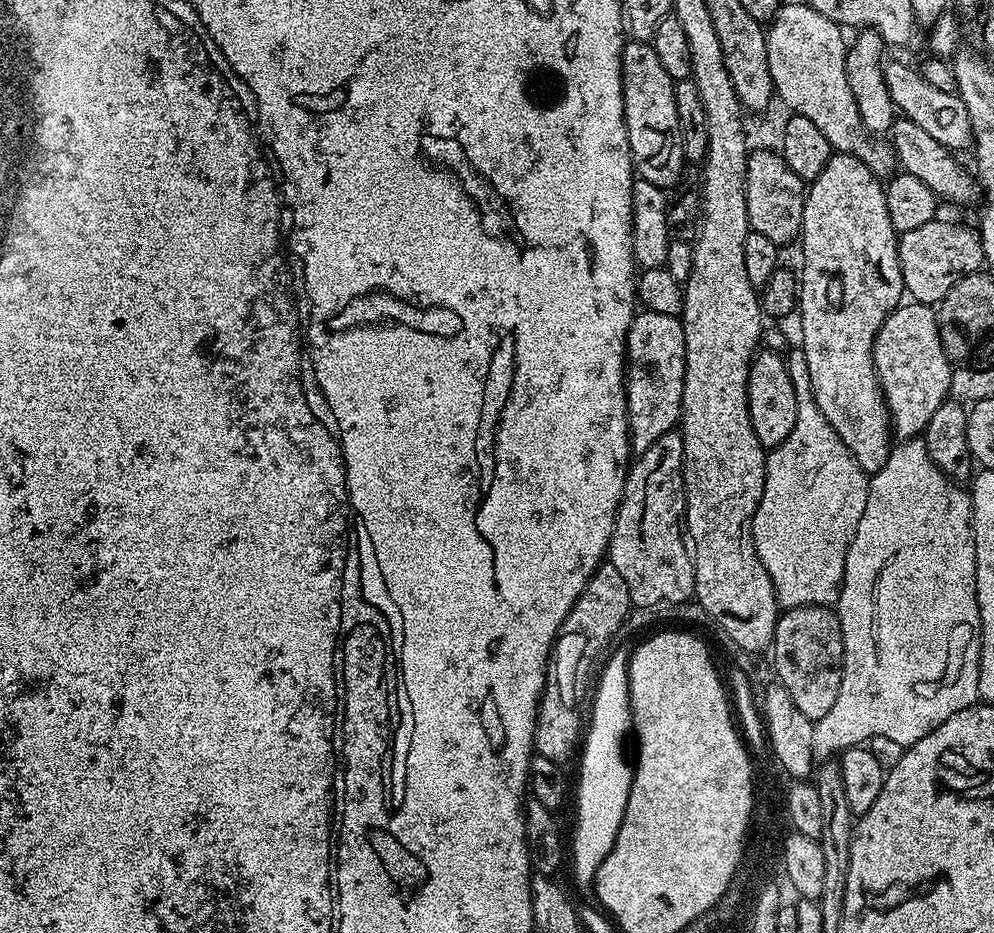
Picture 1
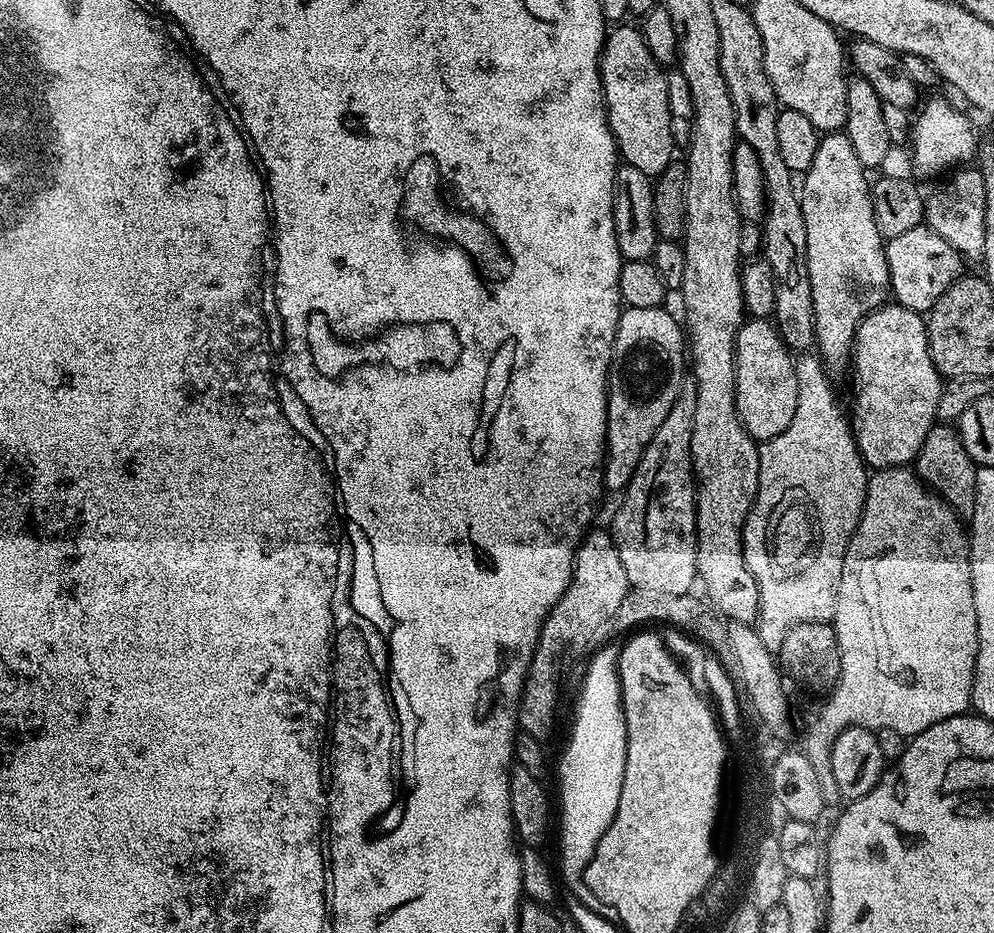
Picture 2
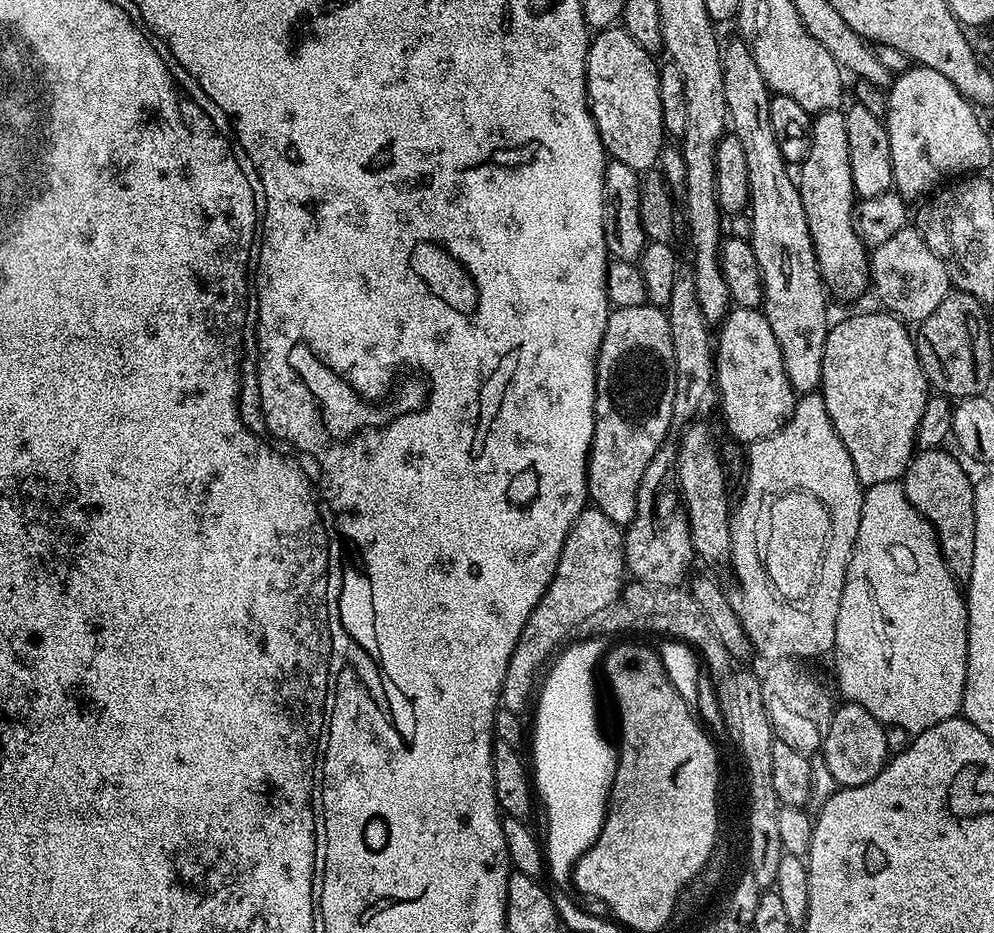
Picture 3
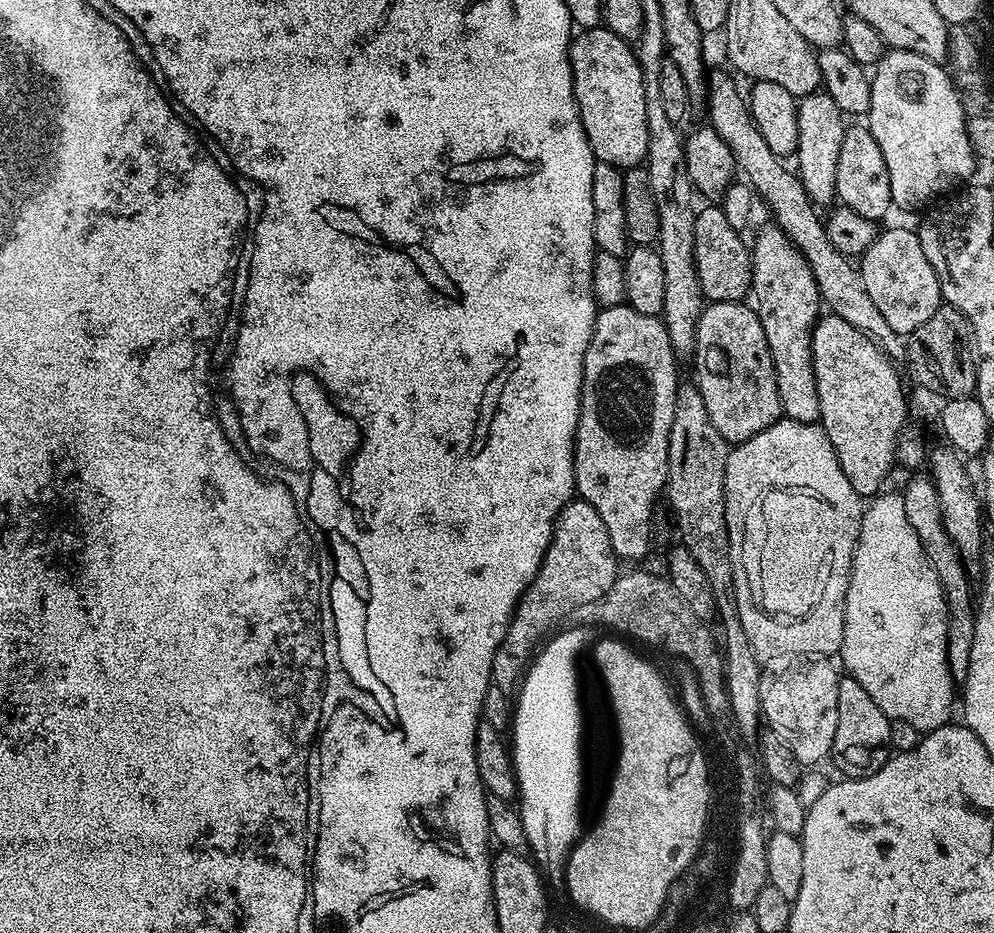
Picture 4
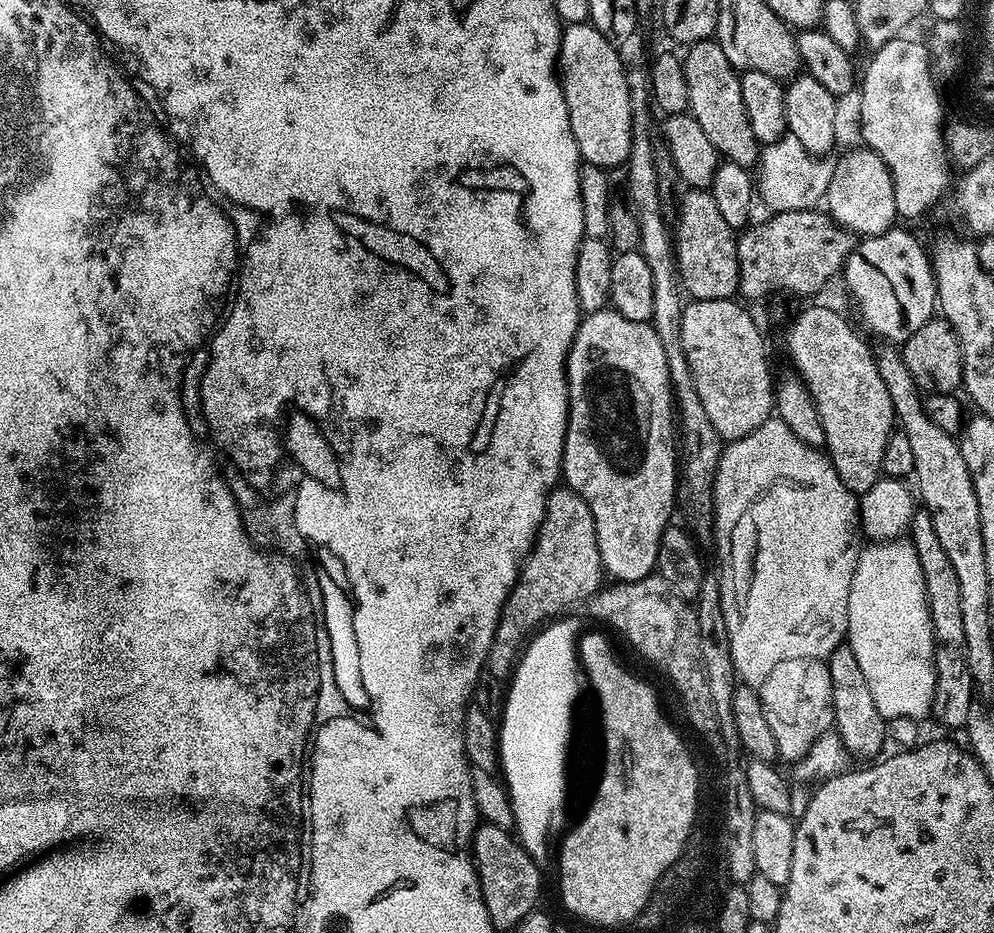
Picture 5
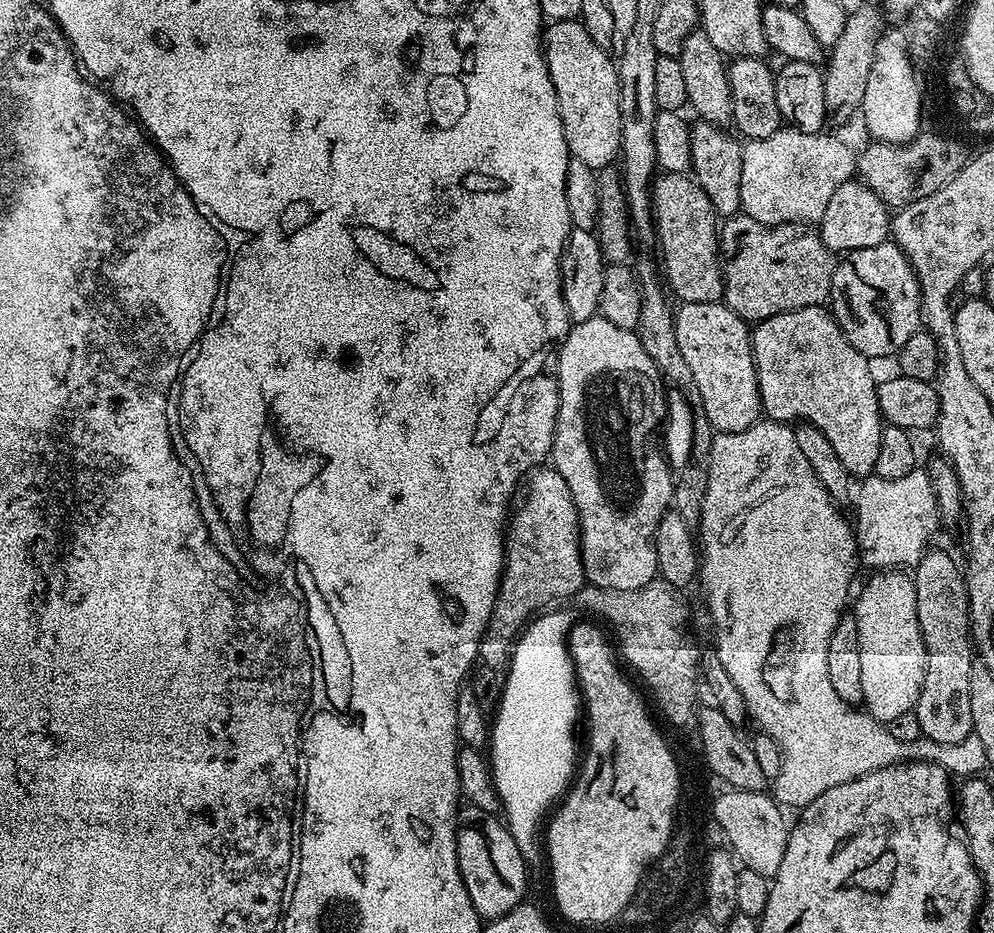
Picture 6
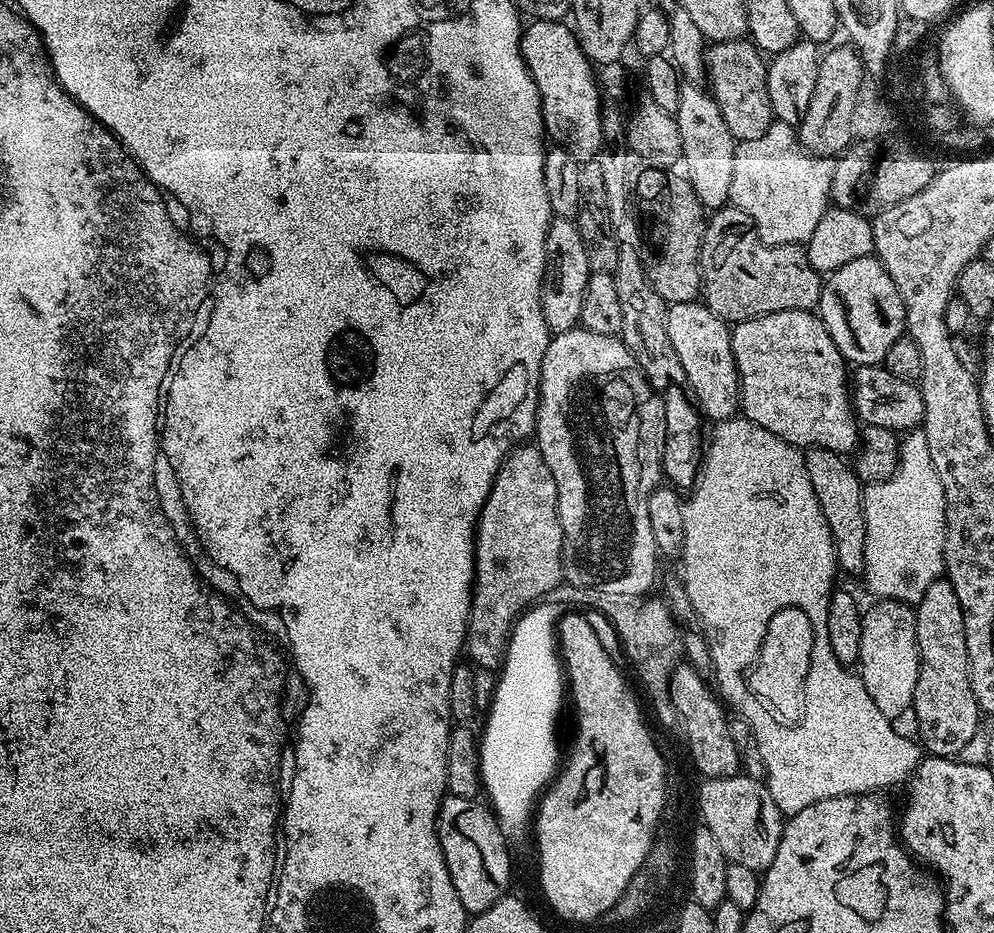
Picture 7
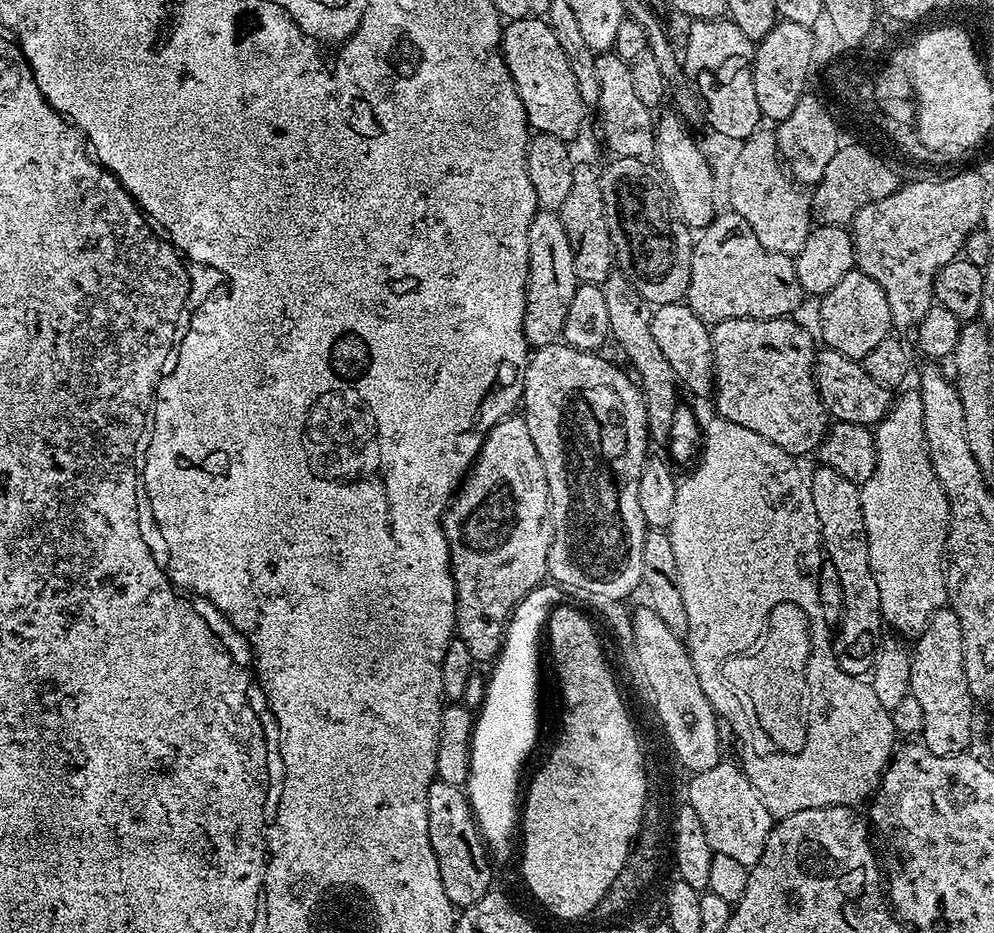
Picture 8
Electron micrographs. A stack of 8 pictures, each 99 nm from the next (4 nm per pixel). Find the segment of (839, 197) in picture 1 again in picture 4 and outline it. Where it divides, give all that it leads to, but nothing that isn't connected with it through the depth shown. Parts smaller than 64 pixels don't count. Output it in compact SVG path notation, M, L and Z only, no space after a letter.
M823 90L799 97L798 146L794 157L795 167L806 194L817 206L831 205L836 200L836 179L838 178L838 154L842 154L842 138L846 131L845 113L841 112L838 102Z

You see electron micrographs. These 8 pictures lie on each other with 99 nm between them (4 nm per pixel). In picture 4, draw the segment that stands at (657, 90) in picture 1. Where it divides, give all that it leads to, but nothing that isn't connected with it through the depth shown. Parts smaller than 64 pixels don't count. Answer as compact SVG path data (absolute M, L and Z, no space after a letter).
M606 26L585 28L573 39L568 49L568 61L572 67L572 85L580 111L580 121L590 142L590 150L597 161L621 170L643 165L648 155L646 90L642 82L642 66L638 62L633 45L618 38L618 34L614 34Z

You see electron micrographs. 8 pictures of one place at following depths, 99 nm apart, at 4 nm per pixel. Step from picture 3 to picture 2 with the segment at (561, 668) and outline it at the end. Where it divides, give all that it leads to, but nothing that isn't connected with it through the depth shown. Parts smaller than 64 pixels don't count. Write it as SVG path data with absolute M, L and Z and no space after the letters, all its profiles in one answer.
M619 643L608 644L593 654L584 672L580 697L576 700L572 733L560 756L560 864L564 868L582 870L588 865L598 842L614 818L614 810L618 810L618 798L622 794L622 778L626 770L626 722L624 707L620 704L620 649Z

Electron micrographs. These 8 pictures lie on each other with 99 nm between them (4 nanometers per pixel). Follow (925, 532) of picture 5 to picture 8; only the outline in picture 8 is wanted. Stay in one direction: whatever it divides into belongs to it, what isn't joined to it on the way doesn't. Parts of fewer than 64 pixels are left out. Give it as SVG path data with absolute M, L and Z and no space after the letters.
M950 606L939 608L915 644L916 652L914 648L911 653L912 677L908 686L911 696L918 698L926 710L922 742L934 750L934 754L958 756L967 753L968 743L972 740L974 701L966 678L962 622L955 610Z

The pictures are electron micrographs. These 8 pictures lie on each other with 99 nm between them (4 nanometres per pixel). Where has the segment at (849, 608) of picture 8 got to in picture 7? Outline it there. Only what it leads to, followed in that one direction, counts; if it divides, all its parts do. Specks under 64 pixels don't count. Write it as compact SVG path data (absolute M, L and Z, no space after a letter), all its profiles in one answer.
M812 446L804 452L804 465L814 490L814 498L818 498L818 506L822 506L822 514L826 514L826 526L830 526L830 534L834 538L839 571L860 574L866 562L864 488L862 481L856 477L855 467L844 460L847 459L841 453L831 452L829 448Z

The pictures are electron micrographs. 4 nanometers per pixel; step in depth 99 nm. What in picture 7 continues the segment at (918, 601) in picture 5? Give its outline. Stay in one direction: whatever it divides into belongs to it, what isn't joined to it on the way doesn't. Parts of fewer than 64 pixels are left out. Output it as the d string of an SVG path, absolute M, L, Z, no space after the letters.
M877 599L872 609L863 613L862 650L858 661L858 677L865 684L871 699L882 712L889 717L902 714L902 710L911 708L914 698L914 686L918 686L920 673L920 651L916 641L916 614L909 605L897 600Z

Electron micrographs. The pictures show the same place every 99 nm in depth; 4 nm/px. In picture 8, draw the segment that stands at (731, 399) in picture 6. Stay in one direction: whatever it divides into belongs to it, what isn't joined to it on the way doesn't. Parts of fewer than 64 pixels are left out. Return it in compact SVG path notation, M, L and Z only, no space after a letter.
M687 303L661 304L653 314L653 334L659 349L670 362L677 381L696 396L711 397L714 392L714 359L709 325Z

